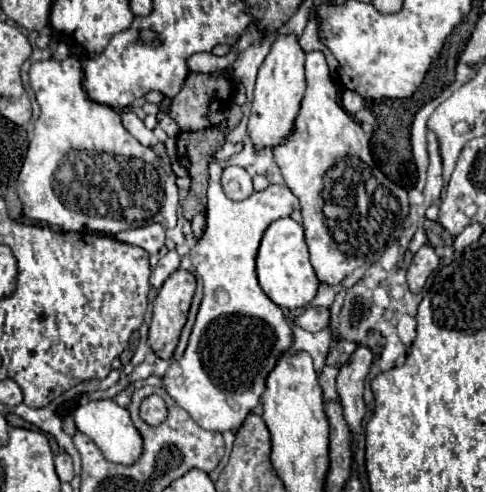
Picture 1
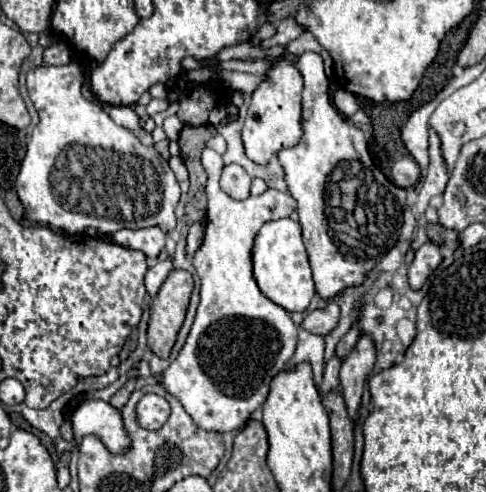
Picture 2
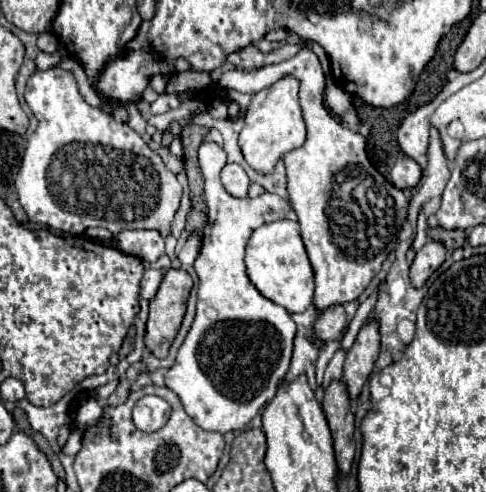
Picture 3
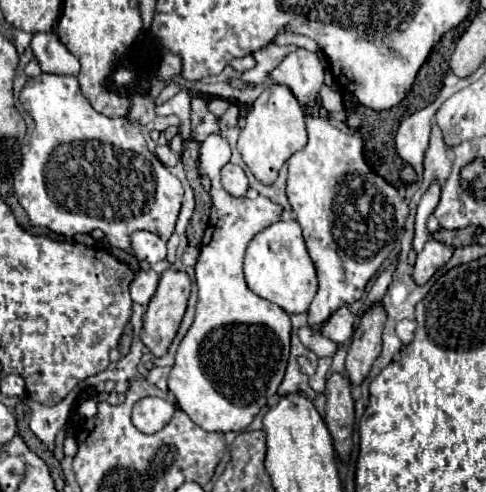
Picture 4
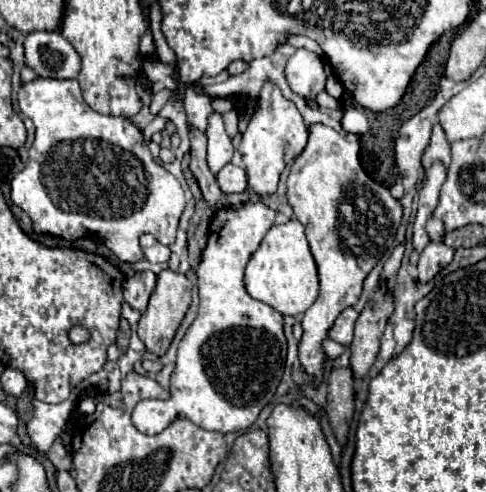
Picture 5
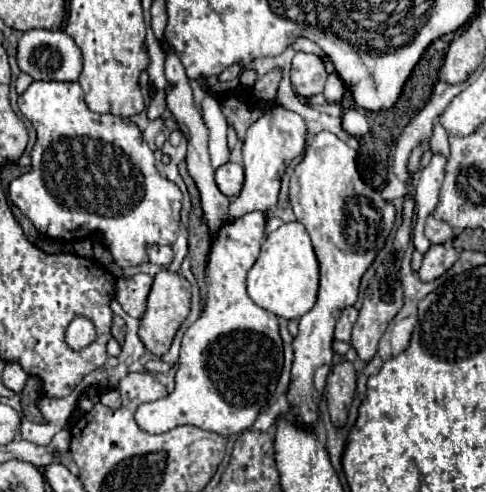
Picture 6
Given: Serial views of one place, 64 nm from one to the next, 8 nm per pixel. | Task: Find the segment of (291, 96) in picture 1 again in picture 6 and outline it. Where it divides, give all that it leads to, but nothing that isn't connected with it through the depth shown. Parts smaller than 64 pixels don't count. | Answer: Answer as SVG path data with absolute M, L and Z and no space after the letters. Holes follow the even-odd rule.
M268 72L266 76L258 78L256 84L254 84L254 94L260 96L262 100L272 102L274 108L264 112L260 116L260 120L256 120L246 132L244 146L242 146L246 180L244 180L242 192L230 202L228 218L232 218L232 220L240 218L242 214L252 212L252 210L262 210L262 212L272 210L278 202L280 178L282 178L288 162L292 162L298 154L302 154L302 150L306 146L306 124L304 124L304 120L298 114L294 114L292 110L278 108L278 104L276 104L278 82L280 82L280 74L278 72Z

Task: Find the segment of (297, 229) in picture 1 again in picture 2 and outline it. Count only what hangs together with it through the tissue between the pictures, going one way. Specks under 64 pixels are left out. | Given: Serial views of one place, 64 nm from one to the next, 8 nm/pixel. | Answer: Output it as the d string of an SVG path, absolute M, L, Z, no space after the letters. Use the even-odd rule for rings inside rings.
M280 218L264 224L256 236L252 254L254 254L252 256L254 278L264 296L282 306L286 312L302 312L310 306L310 300L314 298L316 290L298 222L290 218Z

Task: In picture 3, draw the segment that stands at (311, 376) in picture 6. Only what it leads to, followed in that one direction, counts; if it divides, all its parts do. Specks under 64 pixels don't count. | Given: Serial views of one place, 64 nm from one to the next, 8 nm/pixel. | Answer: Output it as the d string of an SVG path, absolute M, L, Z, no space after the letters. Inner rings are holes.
M302 48L294 58L245 72L224 72L218 84L225 89L255 94L292 74L300 80L300 104L306 124L306 142L302 148L282 156L288 174L288 196L298 214L302 240L314 268L314 304L324 310L332 304L344 304L358 298L370 280L380 272L382 262L394 248L394 234L406 218L408 200L394 188L368 160L366 138L342 126L324 104L326 78L318 56Z

